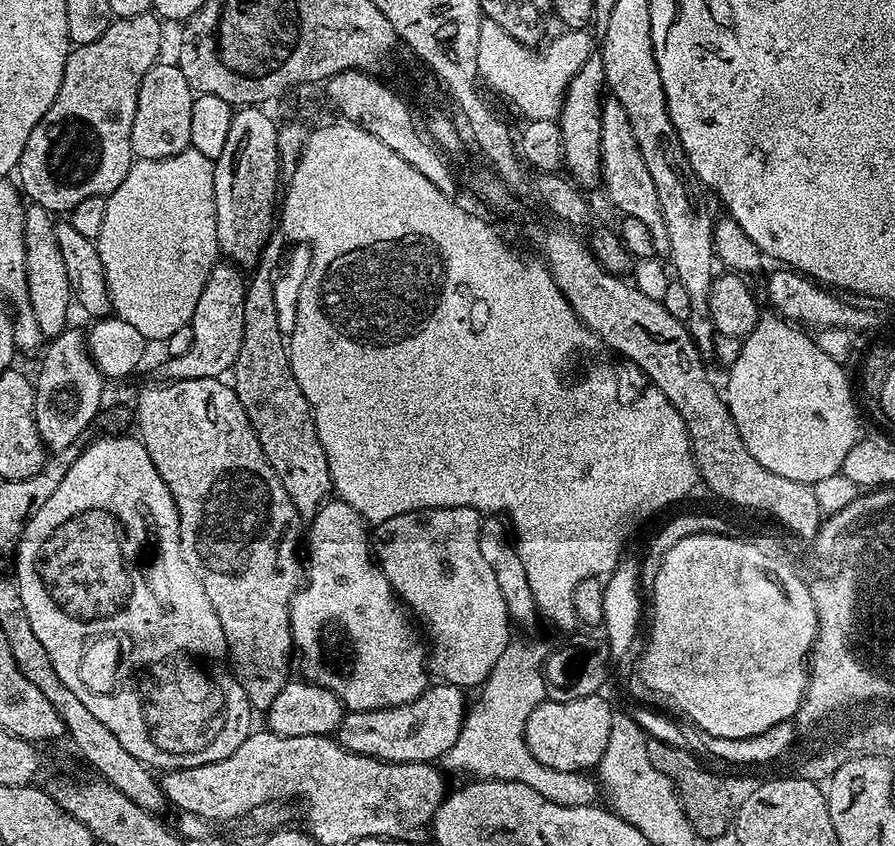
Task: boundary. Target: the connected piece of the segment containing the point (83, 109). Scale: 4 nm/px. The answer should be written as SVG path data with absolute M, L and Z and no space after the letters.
M152 12L135 16L133 20L116 18L106 34L98 38L98 42L81 44L69 51L62 74L62 86L58 86L58 94L50 110L46 110L38 126L30 130L30 138L26 138L26 146L18 165L19 187L31 203L53 214L68 214L74 206L78 206L78 202L95 196L107 198L114 190L118 190L118 186L122 186L134 163L130 130L134 126L140 83L161 59L160 27L160 17Z

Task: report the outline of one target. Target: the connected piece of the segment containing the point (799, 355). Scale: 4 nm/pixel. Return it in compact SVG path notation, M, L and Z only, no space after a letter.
M775 314L767 315L761 315L752 333L743 337L741 353L727 369L726 403L742 442L762 466L796 482L817 484L822 478L840 472L846 454L850 454L850 446L856 444L858 404L852 401L852 388L843 363L824 354L803 327Z

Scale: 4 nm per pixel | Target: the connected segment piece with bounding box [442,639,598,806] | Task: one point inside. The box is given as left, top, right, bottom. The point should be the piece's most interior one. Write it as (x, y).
(491, 745)

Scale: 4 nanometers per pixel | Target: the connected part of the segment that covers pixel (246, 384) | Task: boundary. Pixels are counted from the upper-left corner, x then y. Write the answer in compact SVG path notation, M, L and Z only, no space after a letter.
M273 234L269 237L260 252L260 259L251 269L252 277L247 277L242 306L242 350L238 350L234 365L234 387L258 442L267 451L272 469L280 475L286 494L290 494L301 517L311 518L333 495L334 487L326 450L318 438L312 417L312 405L294 378L286 347L286 332L280 329L280 308L276 305L276 280L272 277L272 271L276 268L275 260L279 258L284 244L286 240L283 235Z

